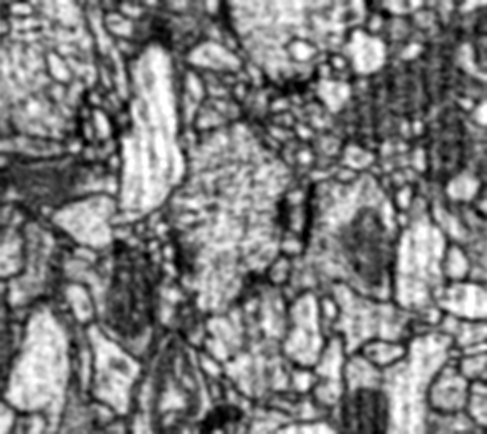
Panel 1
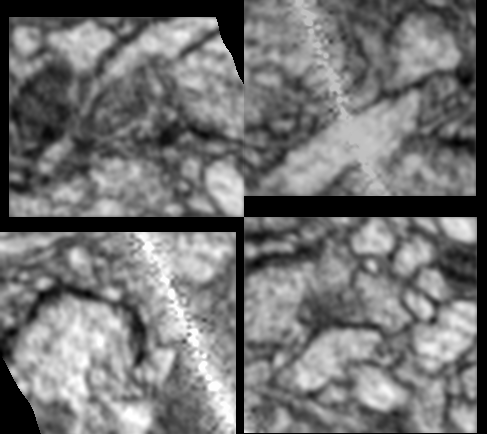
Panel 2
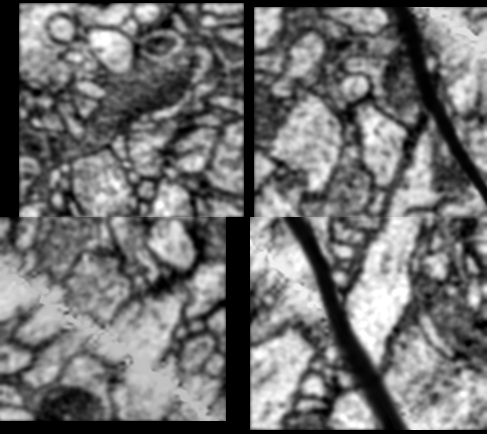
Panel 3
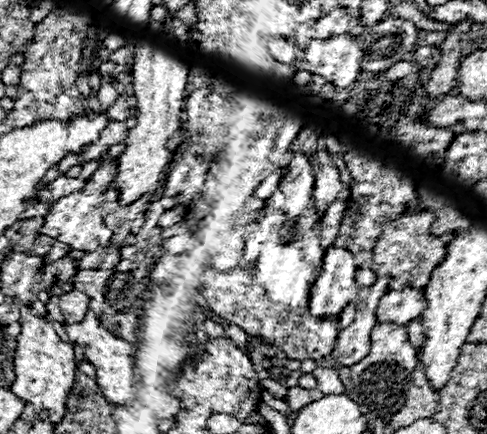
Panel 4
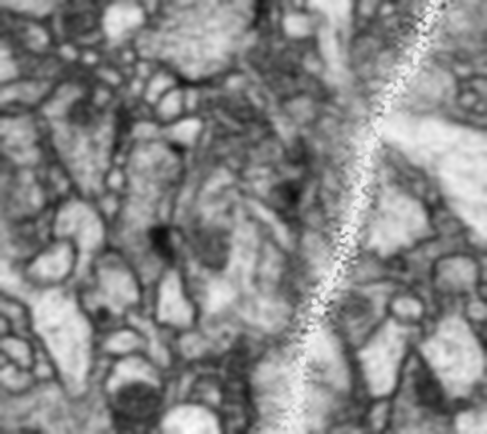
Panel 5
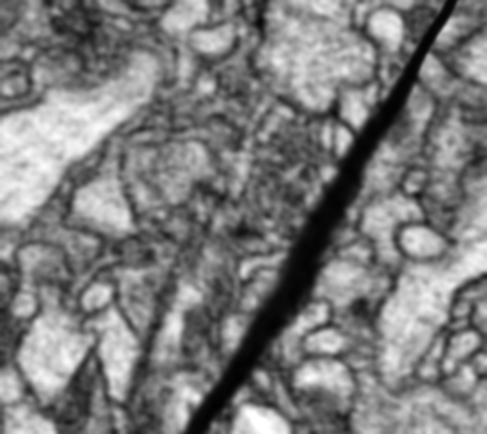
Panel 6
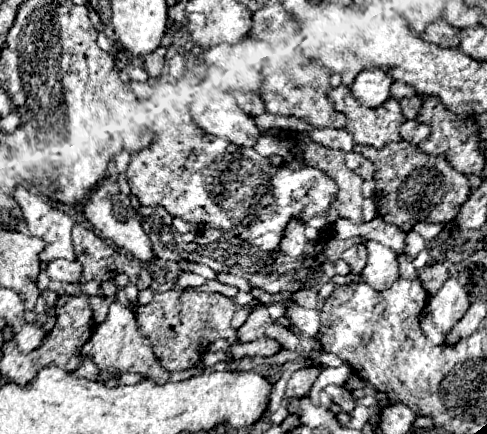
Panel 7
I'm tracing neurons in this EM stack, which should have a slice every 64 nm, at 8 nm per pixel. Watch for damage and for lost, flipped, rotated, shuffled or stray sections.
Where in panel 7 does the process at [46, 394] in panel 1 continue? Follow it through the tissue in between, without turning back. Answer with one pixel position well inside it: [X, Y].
[7, 256]

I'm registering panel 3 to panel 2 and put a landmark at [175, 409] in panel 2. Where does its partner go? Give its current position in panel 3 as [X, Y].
[129, 98]

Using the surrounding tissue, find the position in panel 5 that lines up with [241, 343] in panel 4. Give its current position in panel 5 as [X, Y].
[262, 356]

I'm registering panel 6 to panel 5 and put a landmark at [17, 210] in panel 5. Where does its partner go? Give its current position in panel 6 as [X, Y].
[462, 203]

